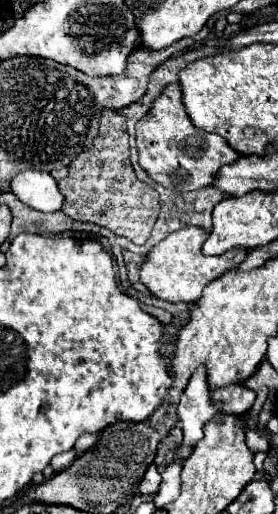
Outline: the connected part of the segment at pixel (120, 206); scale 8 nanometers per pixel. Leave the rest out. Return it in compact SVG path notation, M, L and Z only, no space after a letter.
M103 111L99 119L99 135L93 145L81 151L69 165L69 175L59 181L59 191L65 197L63 213L75 221L95 223L123 235L135 245L143 245L159 215L159 193L137 179L129 159L129 135L125 117L117 111Z

